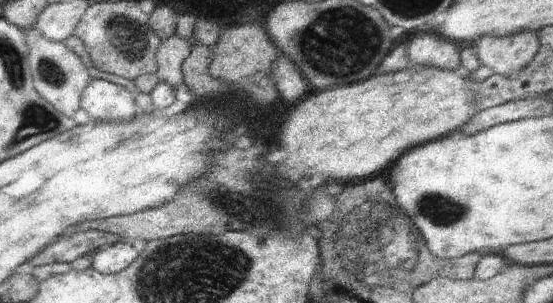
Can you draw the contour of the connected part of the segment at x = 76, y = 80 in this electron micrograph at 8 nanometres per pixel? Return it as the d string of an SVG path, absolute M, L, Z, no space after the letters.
M33 26L27 34L29 66L36 91L48 98L66 116L77 114L81 110L81 97L85 87L92 81L84 62L63 41L45 38L40 30Z

